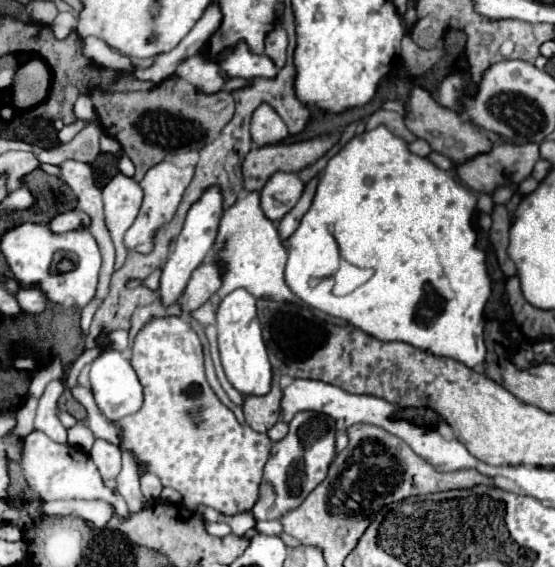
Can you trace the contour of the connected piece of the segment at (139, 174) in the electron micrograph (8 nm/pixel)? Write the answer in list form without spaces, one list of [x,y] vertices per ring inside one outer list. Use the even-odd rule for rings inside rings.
[[[178,76],[166,78],[162,84],[158,84],[150,92],[104,92],[104,90],[94,90],[92,102],[96,108],[96,114],[100,116],[100,122],[104,130],[116,138],[124,150],[124,154],[134,162],[136,166],[136,176],[134,180],[140,182],[144,174],[162,162],[164,152],[176,152],[176,150],[200,150],[206,142],[212,142],[222,126],[230,122],[234,114],[234,100],[230,98],[228,92],[218,92],[214,96],[204,96],[202,92],[194,90],[190,84],[184,84],[186,80]],[[184,94],[184,98],[180,98]],[[196,96],[196,100],[192,100]],[[198,98],[216,98],[218,104],[212,106],[202,106]],[[178,132],[198,132],[198,134],[178,134]]]

